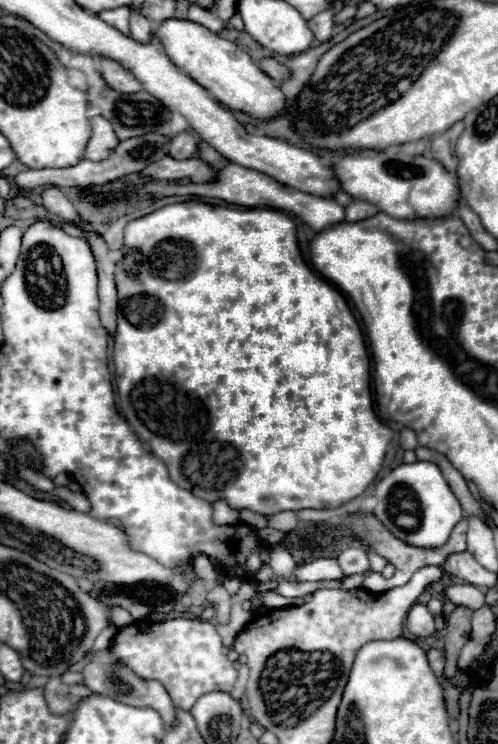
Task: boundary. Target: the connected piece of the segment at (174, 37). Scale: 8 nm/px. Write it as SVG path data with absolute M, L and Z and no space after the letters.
M177 18L163 20L153 34L159 38L165 54L173 60L173 64L177 64L177 68L197 80L203 88L207 88L223 106L247 112L253 118L273 118L285 110L285 96L277 82L269 80L269 76L265 76L265 72L261 72L251 56L237 44L217 36L197 22Z

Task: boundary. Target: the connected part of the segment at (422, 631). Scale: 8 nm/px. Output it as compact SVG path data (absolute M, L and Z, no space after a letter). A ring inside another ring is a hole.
M413 606L407 614L407 628L411 634L421 636L421 638L435 634L435 622L433 622L433 614L429 612L429 608Z

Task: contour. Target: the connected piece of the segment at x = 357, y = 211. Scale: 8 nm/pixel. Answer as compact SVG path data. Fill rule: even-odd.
M355 200L353 204L349 204L349 206L345 208L347 222L361 222L361 220L373 218L377 212L379 212L377 206L369 204L369 202L363 202L363 200Z

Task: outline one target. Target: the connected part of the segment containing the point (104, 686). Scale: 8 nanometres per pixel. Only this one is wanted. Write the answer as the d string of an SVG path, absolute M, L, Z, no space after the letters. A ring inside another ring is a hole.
M109 648L105 650L97 650L95 656L91 658L89 664L85 664L85 668L81 670L83 674L83 684L95 692L95 694L103 694L103 696L111 696L123 704L129 704L129 706L147 706L147 708L153 708L161 714L165 726L169 726L173 722L173 702L167 694L167 690L163 688L163 684L159 680L145 680L145 678L139 678L129 666L117 662L117 658L113 658L109 654Z

